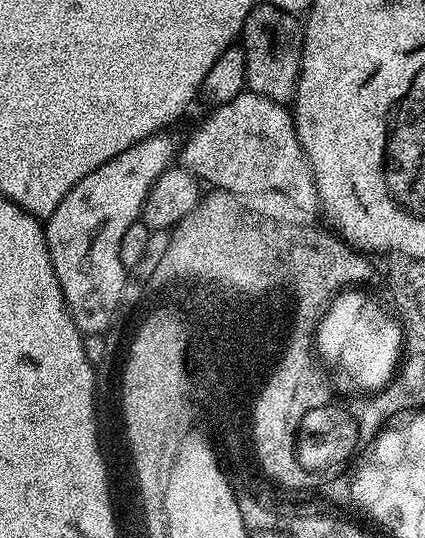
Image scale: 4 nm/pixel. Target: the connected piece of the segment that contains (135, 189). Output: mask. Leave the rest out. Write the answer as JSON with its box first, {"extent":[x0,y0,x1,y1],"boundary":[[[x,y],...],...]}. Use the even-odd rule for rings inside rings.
{"extent":[44,132,178,336],"boundary":[[[172,132],[152,137],[118,152],[114,160],[106,160],[102,168],[94,168],[90,176],[82,176],[78,184],[68,187],[62,204],[46,220],[44,235],[48,241],[50,260],[58,276],[70,316],[85,336],[104,334],[116,310],[121,309],[122,288],[126,268],[118,256],[122,232],[130,224],[141,221],[144,201],[150,188],[177,161],[178,138]]]}

